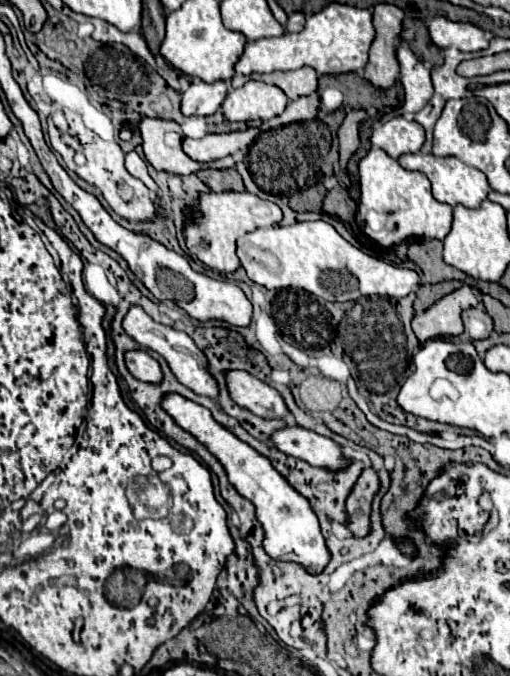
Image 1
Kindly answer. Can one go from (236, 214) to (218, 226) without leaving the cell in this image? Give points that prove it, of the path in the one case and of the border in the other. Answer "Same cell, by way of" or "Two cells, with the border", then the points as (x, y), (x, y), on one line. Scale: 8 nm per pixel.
Same cell, by way of (225, 218)

